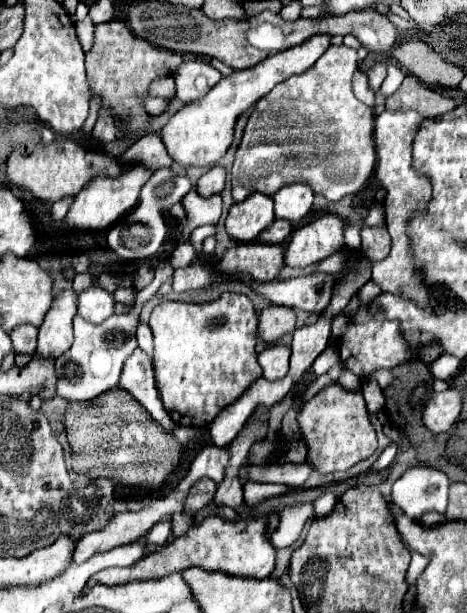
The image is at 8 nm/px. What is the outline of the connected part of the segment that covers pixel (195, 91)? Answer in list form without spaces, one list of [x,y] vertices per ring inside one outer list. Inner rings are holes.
[[[199,60],[181,62],[173,74],[173,80],[177,86],[177,98],[189,104],[205,96],[221,78],[223,76],[211,64],[205,64]]]

